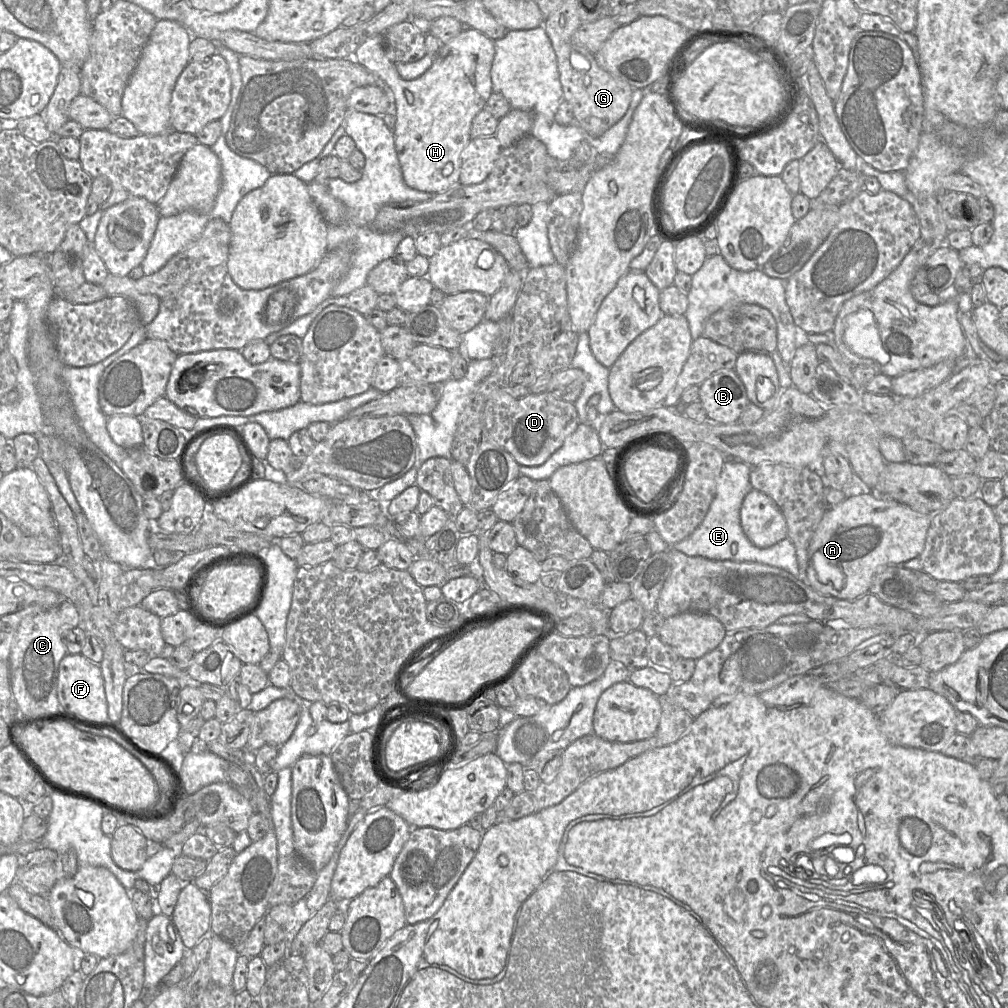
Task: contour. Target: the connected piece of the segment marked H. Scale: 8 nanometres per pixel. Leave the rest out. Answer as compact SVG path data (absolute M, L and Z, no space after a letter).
M464 28L456 37L442 44L431 67L420 77L405 80L386 54L383 34L376 34L363 42L352 58L377 75L391 89L396 105L394 127L395 149L404 182L412 189L439 194L459 184L460 154L471 140L470 130L474 117L485 107L491 96L491 67L495 56L494 41L473 28Z

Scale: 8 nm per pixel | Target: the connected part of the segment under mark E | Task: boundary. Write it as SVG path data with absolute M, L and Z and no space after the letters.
M725 458L718 479L715 497L701 524L684 540L674 544L674 548L687 556L701 556L711 560L732 560L736 562L757 562L782 568L795 577L799 576L796 548L789 538L767 548L754 546L746 537L740 523L740 508L745 496L753 489L749 474L751 466Z

